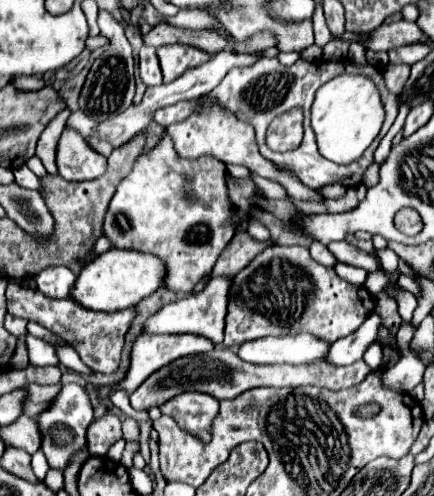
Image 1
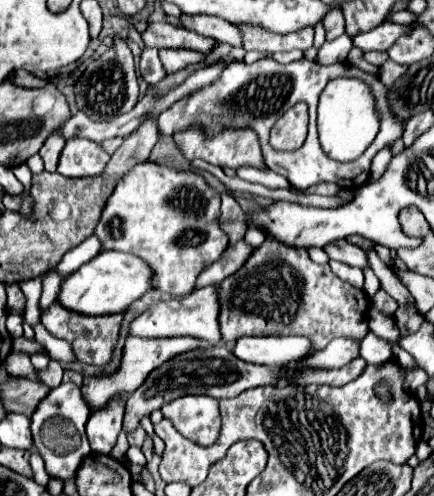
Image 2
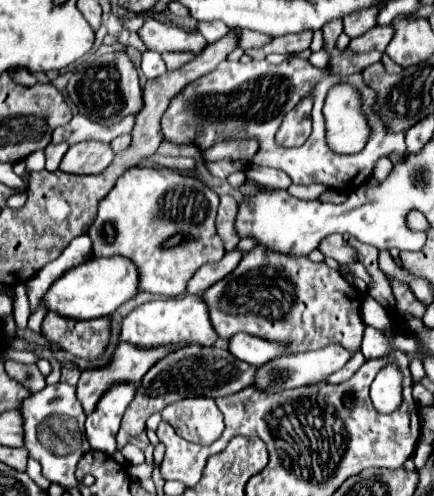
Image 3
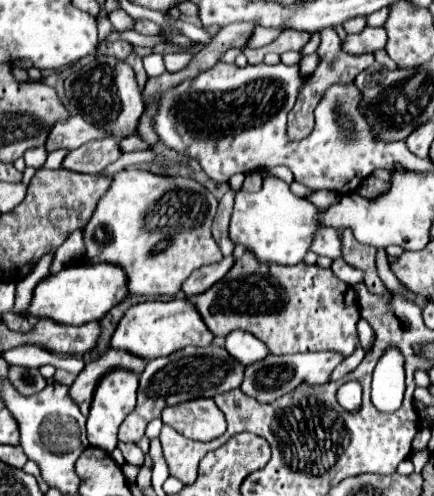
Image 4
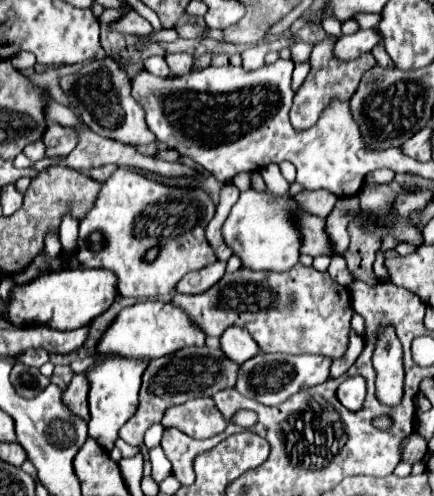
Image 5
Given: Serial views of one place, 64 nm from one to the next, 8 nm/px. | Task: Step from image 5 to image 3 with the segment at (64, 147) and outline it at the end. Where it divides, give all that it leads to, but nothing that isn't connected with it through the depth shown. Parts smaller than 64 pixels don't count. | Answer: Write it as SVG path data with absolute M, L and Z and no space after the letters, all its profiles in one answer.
M76 114L66 126L60 126L52 134L52 142L68 142L68 144L78 144L84 140L98 140L98 142L110 142L120 134L130 134L134 128L136 116L126 116L118 124L112 126L102 126L92 120L88 120L82 114Z

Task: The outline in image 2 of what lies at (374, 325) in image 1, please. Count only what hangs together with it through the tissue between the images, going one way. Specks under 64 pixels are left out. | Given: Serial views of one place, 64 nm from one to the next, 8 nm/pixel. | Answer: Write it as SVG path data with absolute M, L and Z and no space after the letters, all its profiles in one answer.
M336 338L326 348L314 352L312 356L308 356L298 364L312 368L342 368L344 364L352 362L358 356L360 356L360 340Z

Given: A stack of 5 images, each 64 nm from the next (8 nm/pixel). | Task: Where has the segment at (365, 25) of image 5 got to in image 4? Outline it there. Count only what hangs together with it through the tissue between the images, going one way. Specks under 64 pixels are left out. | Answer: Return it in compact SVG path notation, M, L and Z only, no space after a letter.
M390 6L382 8L367 16L367 26L369 27L383 27L388 20L388 14L390 14Z

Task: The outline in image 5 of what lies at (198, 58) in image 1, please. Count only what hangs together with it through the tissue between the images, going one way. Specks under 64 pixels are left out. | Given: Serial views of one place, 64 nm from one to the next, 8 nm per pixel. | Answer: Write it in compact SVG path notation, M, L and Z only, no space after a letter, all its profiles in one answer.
M168 54L166 64L168 64L172 76L184 76L190 72L190 68L194 64L194 56L190 56L190 54Z

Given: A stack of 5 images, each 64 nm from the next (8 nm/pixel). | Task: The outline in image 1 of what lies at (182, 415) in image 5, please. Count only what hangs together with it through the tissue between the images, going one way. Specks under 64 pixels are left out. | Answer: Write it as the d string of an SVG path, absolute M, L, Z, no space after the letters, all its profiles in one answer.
M186 392L164 402L160 412L176 418L180 428L196 434L206 442L210 438L210 424L218 414L218 400L202 392Z

